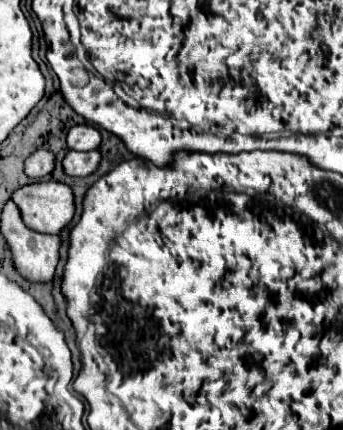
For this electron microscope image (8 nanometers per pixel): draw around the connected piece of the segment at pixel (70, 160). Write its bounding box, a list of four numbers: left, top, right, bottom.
[63,150,101,176]

